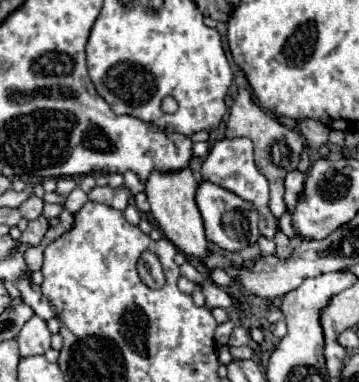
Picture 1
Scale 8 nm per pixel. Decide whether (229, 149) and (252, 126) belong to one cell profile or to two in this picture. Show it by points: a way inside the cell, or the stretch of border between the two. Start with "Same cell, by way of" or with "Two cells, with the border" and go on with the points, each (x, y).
Two cells, with the border (225, 137), (229, 139), (244, 137), (249, 138), (253, 142), (255, 163), (262, 176), (268, 181), (269, 207), (274, 215)

